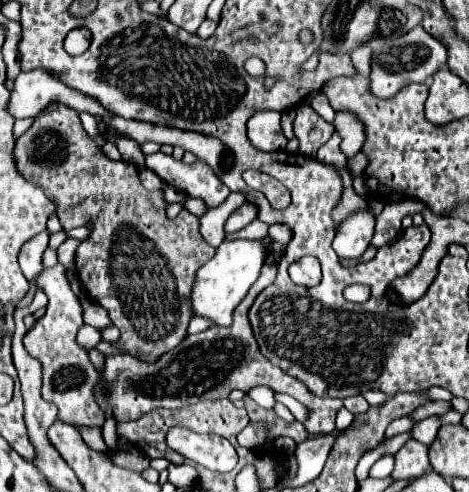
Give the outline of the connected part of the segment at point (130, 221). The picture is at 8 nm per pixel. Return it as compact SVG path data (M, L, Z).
M50 105L46 111L36 115L32 129L18 137L16 165L24 179L44 189L46 197L56 205L62 229L70 231L80 225L92 225L92 235L82 241L76 251L76 271L86 293L110 313L112 323L120 329L122 339L116 347L122 347L126 353L144 361L154 361L168 349L182 343L188 335L186 331L192 317L192 305L188 305L192 281L196 281L200 265L216 253L216 249L200 235L200 219L186 209L182 209L178 217L170 219L166 215L168 201L164 199L164 193L146 191L138 179L136 165L108 159L86 135L78 113L64 105Z

